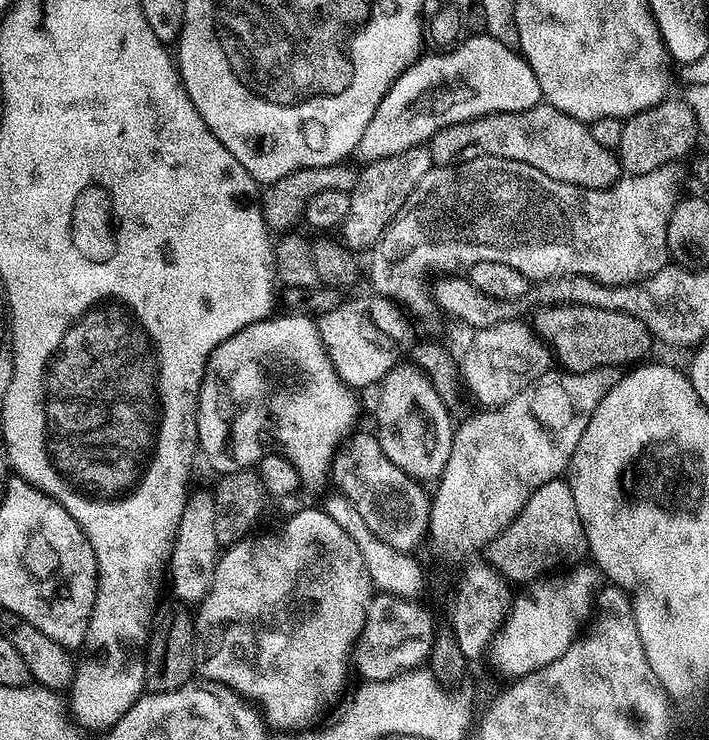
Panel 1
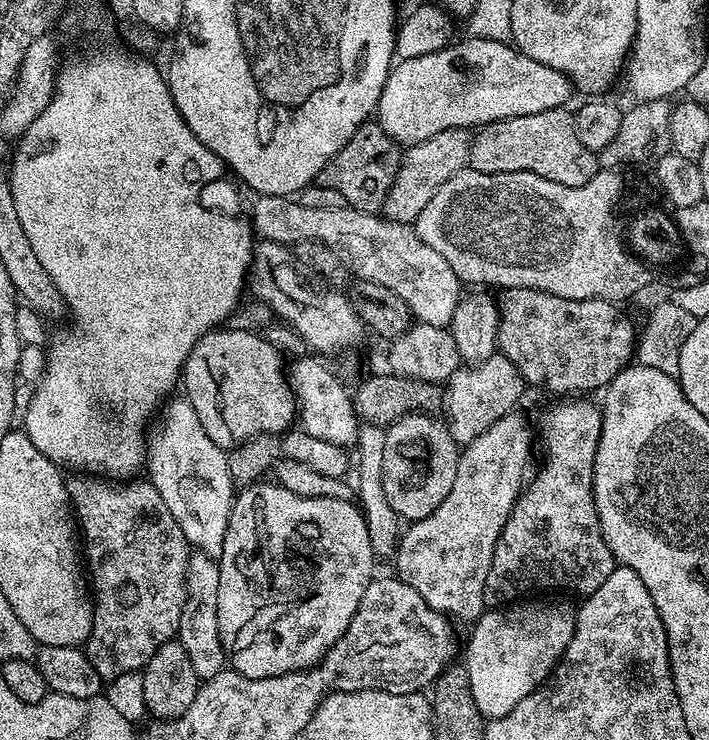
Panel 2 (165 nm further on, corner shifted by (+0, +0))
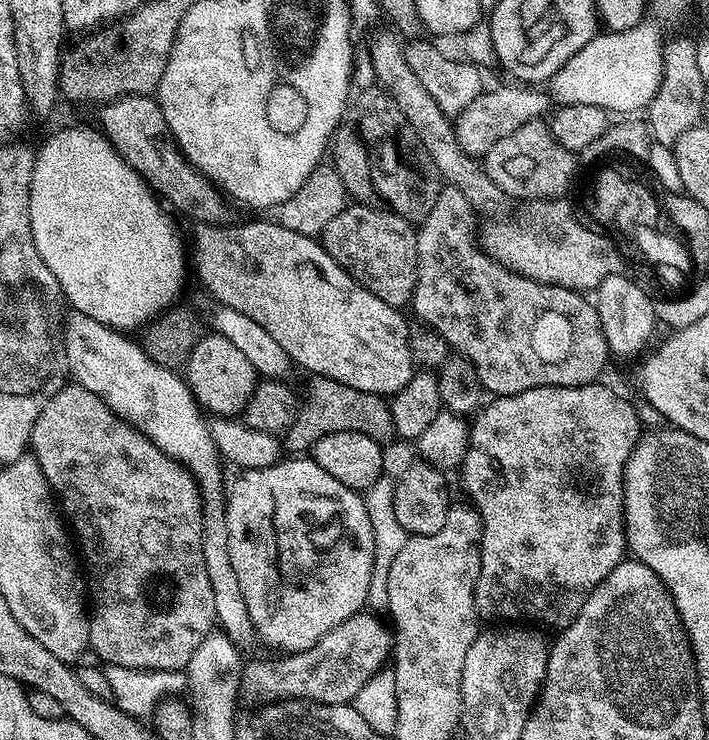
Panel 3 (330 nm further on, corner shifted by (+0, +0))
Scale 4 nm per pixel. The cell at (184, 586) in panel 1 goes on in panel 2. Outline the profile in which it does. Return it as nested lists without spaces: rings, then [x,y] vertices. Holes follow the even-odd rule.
[[[193,551],[188,557],[186,570],[186,602],[182,606],[182,618],[178,639],[190,658],[190,666],[194,666],[194,674],[203,682],[214,678],[225,671],[226,657],[220,645],[218,634],[218,574],[220,566],[217,561],[201,552]]]

